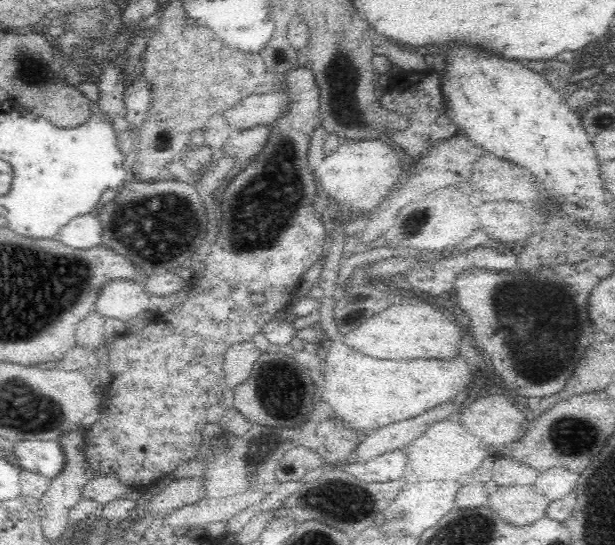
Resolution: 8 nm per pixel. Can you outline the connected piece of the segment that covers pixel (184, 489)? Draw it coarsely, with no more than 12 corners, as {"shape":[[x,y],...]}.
{"shape":[[198,477],[172,480],[149,496],[159,514],[204,498]]}

